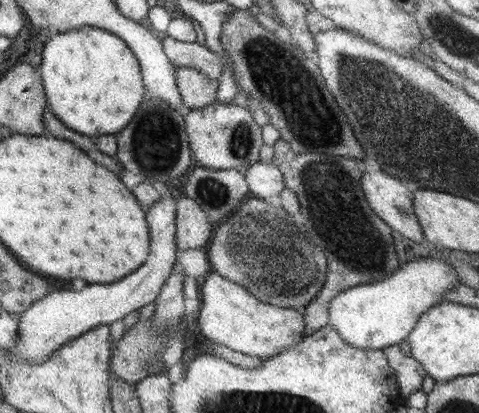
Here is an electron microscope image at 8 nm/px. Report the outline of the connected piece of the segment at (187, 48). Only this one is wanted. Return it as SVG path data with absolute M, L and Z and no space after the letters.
M166 36L162 41L163 50L171 64L176 67L189 67L203 73L209 80L219 83L223 74L223 63L219 55L209 51L205 45L197 42L180 42Z

